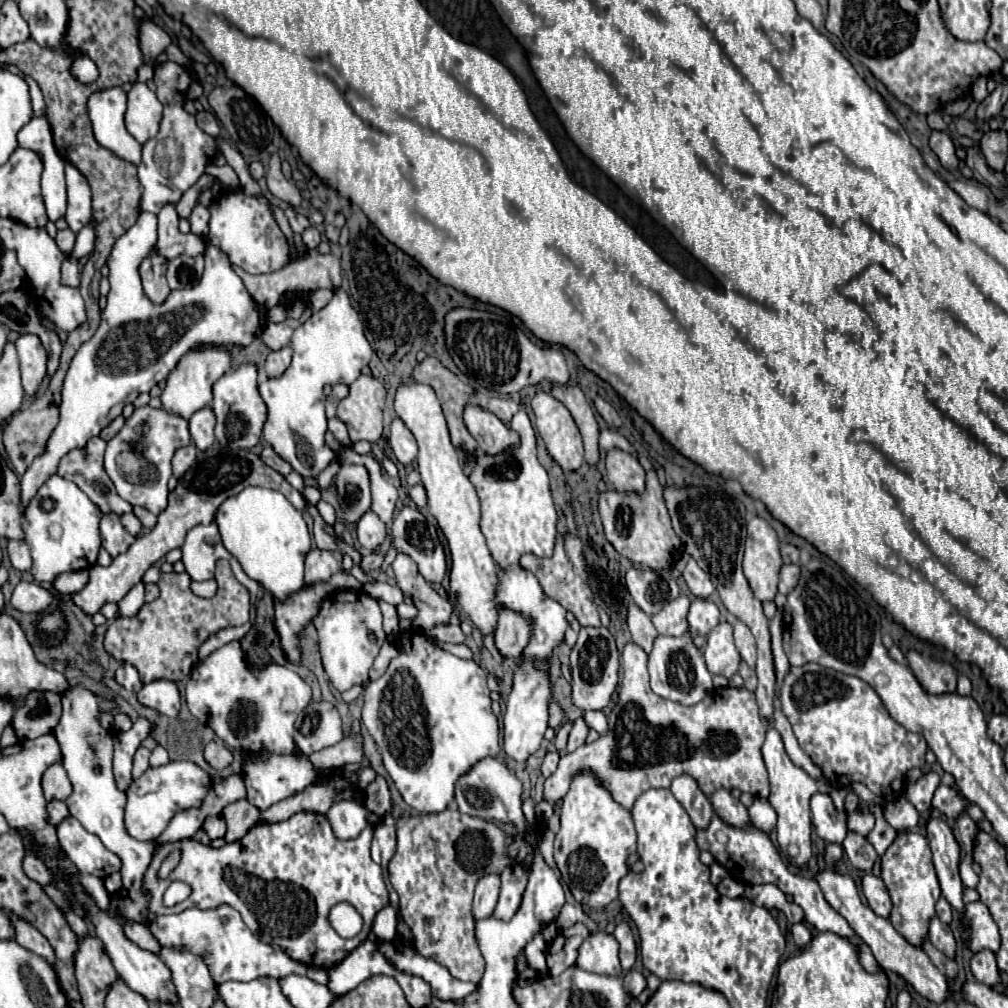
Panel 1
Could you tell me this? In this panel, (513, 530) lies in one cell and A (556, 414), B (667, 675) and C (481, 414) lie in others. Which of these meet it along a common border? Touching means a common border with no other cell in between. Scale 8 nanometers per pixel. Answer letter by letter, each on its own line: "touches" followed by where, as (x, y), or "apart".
A: touches (534, 428)
B: apart
C: touches (508, 447)

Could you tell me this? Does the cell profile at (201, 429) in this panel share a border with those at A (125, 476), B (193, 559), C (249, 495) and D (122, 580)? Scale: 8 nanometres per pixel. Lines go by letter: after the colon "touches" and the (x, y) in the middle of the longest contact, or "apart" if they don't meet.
A: touches (188, 431)
B: apart
C: apart
D: touches (206, 449)

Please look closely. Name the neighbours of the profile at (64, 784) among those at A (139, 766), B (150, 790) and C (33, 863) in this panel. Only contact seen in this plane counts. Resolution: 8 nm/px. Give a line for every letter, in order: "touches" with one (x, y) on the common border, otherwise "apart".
A: apart
B: apart
C: apart

